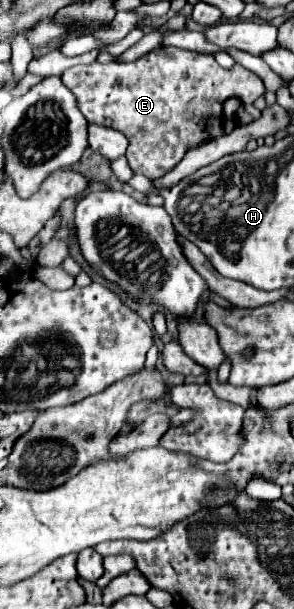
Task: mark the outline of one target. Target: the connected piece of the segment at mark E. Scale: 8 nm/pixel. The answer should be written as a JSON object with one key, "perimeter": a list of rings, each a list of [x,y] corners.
{"perimeter":[[[157,47],[133,63],[75,65],[61,79],[75,93],[89,123],[127,133],[129,167],[153,179],[169,173],[191,145],[223,135],[221,115],[227,99],[239,97],[243,103],[253,103],[265,93],[263,81],[245,67],[223,69],[213,55],[179,47]]]}

